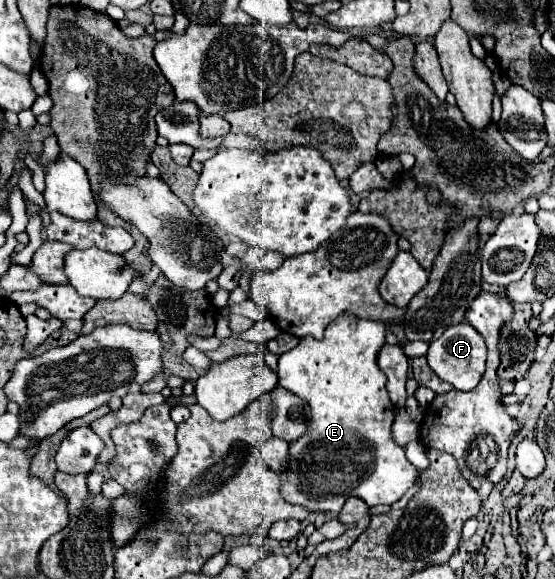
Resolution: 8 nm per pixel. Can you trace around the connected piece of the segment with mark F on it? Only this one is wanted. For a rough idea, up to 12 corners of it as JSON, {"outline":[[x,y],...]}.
{"outline":[[471,324],[449,326],[425,358],[441,380],[473,390],[485,340]]}

